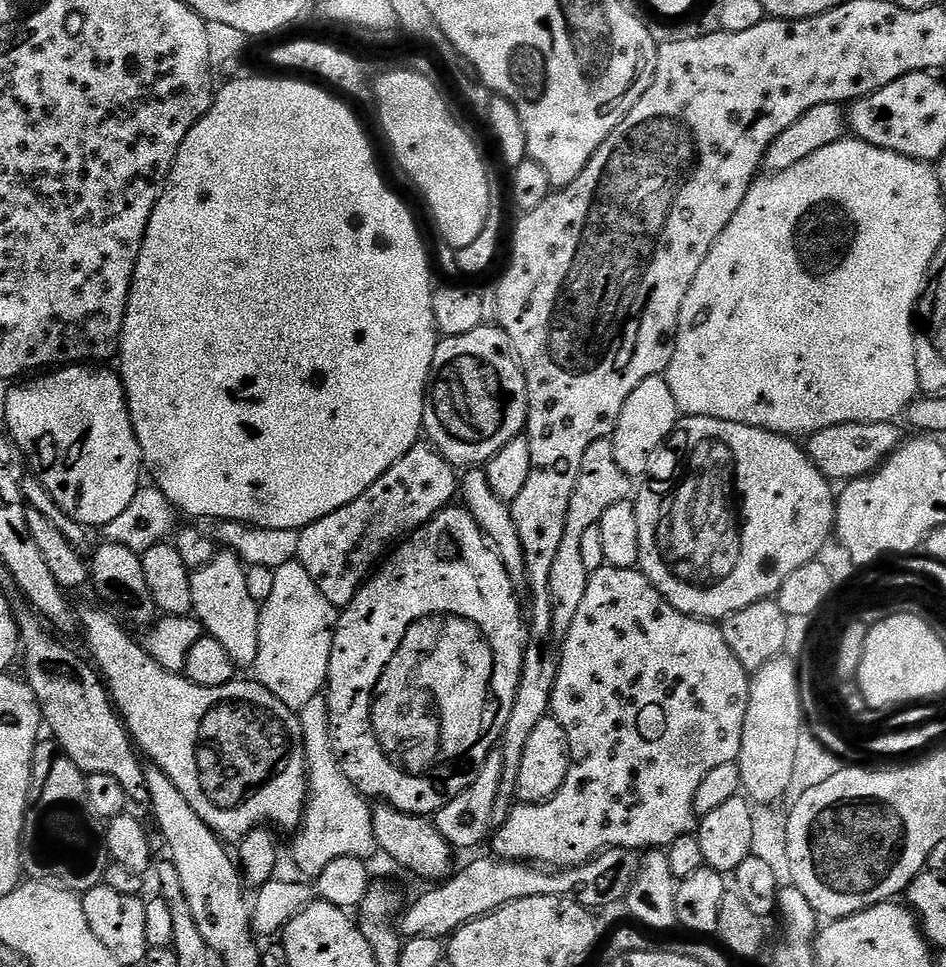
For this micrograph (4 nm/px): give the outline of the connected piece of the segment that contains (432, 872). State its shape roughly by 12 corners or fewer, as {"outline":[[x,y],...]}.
{"outline":[[380,802],[377,849],[428,882],[453,873],[435,823]]}

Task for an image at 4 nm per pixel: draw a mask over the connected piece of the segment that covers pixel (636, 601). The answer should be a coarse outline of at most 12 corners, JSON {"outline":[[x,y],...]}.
{"outline":[[599,568],[550,715],[566,782],[490,845],[561,870],[664,850],[737,762],[720,624]]}

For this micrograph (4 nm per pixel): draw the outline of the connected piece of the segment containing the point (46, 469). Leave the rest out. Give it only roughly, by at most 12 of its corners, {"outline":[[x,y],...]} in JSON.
{"outline":[[119,371],[12,387],[2,420],[61,510],[100,530],[142,457]]}

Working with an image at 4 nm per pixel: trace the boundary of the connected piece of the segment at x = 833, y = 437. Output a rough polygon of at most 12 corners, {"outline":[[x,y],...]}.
{"outline":[[895,423],[843,424],[807,437],[821,474],[870,476],[902,435]]}

